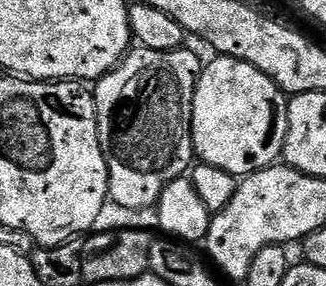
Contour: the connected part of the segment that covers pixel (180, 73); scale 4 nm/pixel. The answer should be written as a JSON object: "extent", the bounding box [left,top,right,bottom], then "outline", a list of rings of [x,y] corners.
{"extent":[94,46,201,211],"outline":[[[136,46],[110,73],[94,84],[95,112],[99,140],[107,155],[109,199],[127,211],[154,208],[165,189],[173,181],[184,178],[192,170],[197,156],[193,145],[193,97],[201,74],[201,62],[188,49],[158,51]]]}

